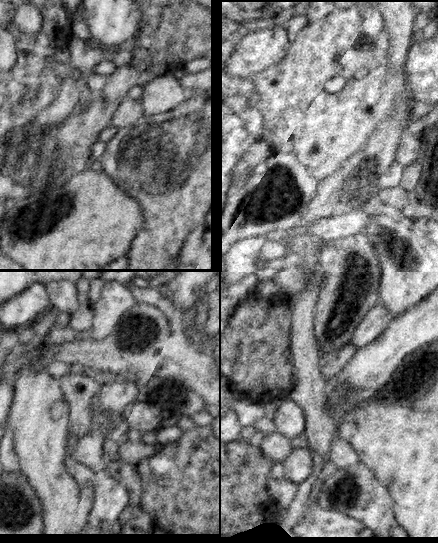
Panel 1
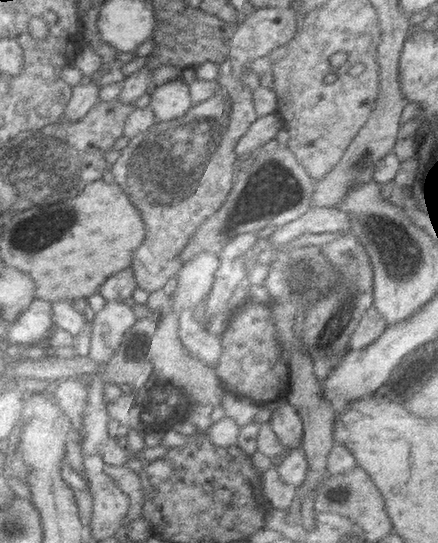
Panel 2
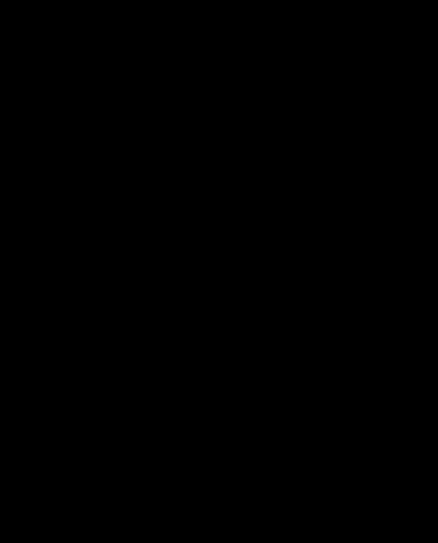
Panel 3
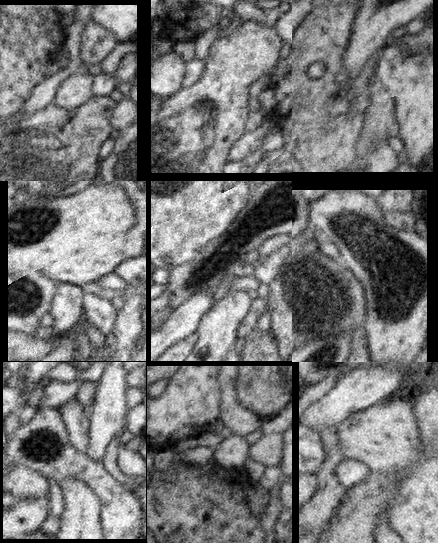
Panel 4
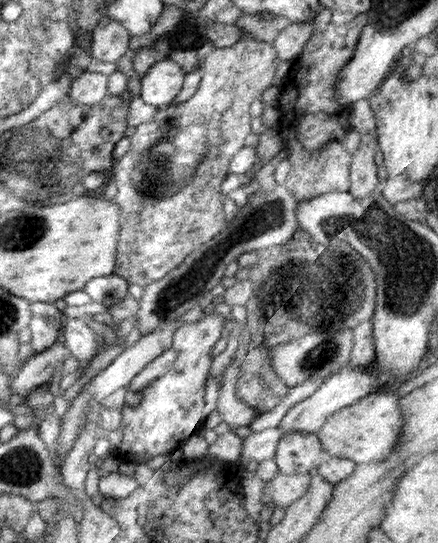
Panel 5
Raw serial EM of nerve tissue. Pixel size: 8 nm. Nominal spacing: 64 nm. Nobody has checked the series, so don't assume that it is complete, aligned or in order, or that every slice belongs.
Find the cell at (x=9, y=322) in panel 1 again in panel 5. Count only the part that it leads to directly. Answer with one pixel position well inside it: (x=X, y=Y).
(x=46, y=318)

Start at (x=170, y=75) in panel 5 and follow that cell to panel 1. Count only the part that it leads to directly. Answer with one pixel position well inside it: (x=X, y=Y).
(x=164, y=93)

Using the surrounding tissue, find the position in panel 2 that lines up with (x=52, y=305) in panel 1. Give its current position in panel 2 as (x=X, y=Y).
(x=54, y=319)

